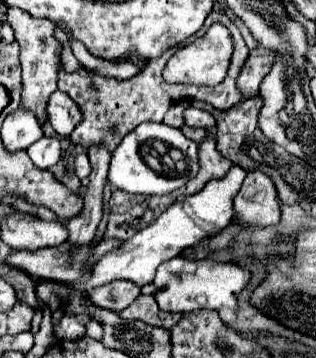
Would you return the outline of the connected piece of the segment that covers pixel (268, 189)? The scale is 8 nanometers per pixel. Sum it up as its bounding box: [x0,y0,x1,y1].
[208,169,280,253]

